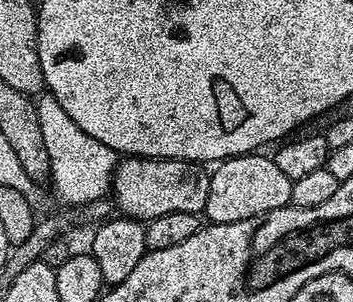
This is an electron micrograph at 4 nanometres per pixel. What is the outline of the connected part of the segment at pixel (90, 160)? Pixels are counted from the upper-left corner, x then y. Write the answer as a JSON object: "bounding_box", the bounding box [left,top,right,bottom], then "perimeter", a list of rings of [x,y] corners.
{"bounding_box":[36,94,118,206],"perimeter":[[[51,94],[36,100],[38,122],[42,122],[42,138],[46,138],[46,154],[50,154],[50,185],[68,206],[88,204],[92,200],[103,201],[109,195],[112,176],[116,172],[118,154],[110,146],[102,146],[98,138],[90,138],[86,130],[74,126],[74,118],[58,106]]]}

